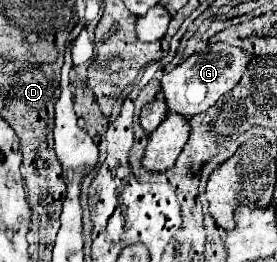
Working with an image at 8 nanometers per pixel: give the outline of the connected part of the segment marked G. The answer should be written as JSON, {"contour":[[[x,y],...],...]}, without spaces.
{"contour":[[[215,43],[215,45],[209,45],[205,51],[191,55],[187,61],[177,65],[173,71],[169,71],[161,79],[161,91],[167,101],[169,111],[179,113],[189,119],[189,117],[209,109],[241,81],[241,75],[245,71],[245,67],[249,65],[251,57],[253,55],[249,51],[227,45],[227,43]]]}

